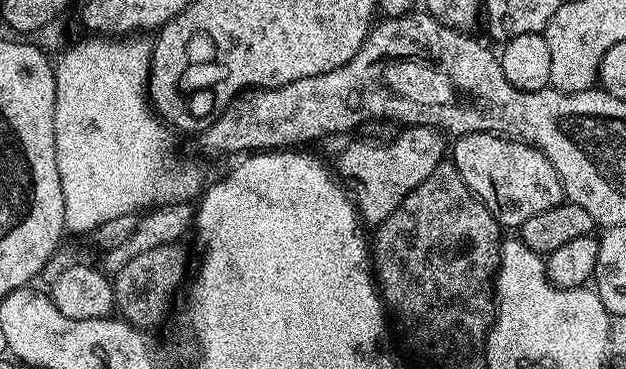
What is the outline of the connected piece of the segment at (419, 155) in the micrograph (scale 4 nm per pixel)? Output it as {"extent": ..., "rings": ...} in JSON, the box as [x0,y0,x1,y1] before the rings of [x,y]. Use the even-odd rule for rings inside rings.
{"extent":[337,125,445,227],"rings":[[[409,125],[398,130],[391,140],[355,141],[338,150],[337,173],[353,188],[353,200],[360,218],[368,226],[378,227],[422,181],[433,173],[445,157],[444,134],[433,125]],[[371,224],[371,225],[370,225]]]}

